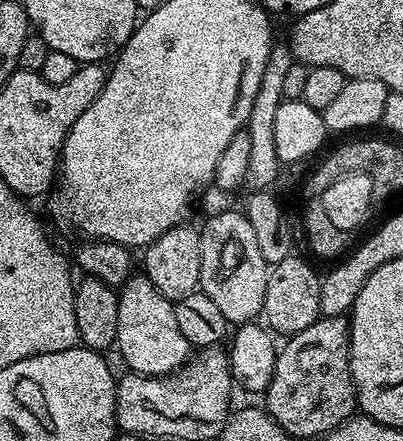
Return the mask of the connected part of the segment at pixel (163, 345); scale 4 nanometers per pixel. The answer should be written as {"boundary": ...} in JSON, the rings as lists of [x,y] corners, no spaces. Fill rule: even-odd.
{"boundary":[[[133,275],[118,290],[117,303],[117,335],[115,345],[123,356],[123,361],[130,372],[139,373],[142,377],[162,377],[170,375],[180,368],[192,356],[193,346],[181,335],[181,327],[177,327],[177,315],[172,301],[165,299],[157,287],[153,287],[146,275]]]}

